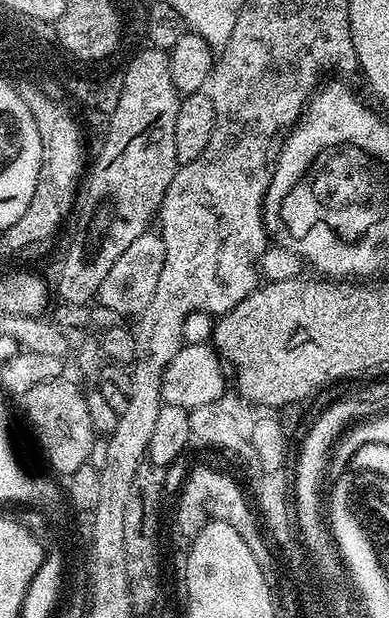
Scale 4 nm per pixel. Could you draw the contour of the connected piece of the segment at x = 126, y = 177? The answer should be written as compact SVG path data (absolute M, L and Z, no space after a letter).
M143 47L143 51L136 52L130 64L126 63L124 67L127 72L125 91L132 93L134 107L118 106L110 138L101 140L102 148L95 159L93 156L76 192L74 206L78 212L73 216L78 218L78 235L74 235L74 247L64 247L66 260L62 263L62 276L58 279L58 295L71 308L85 308L97 296L100 281L108 277L112 265L116 265L116 260L124 254L124 249L128 249L136 237L151 230L150 222L155 222L164 193L168 193L168 185L172 185L172 177L180 166L176 157L176 113L180 96L176 85L172 85L170 56L158 47Z

